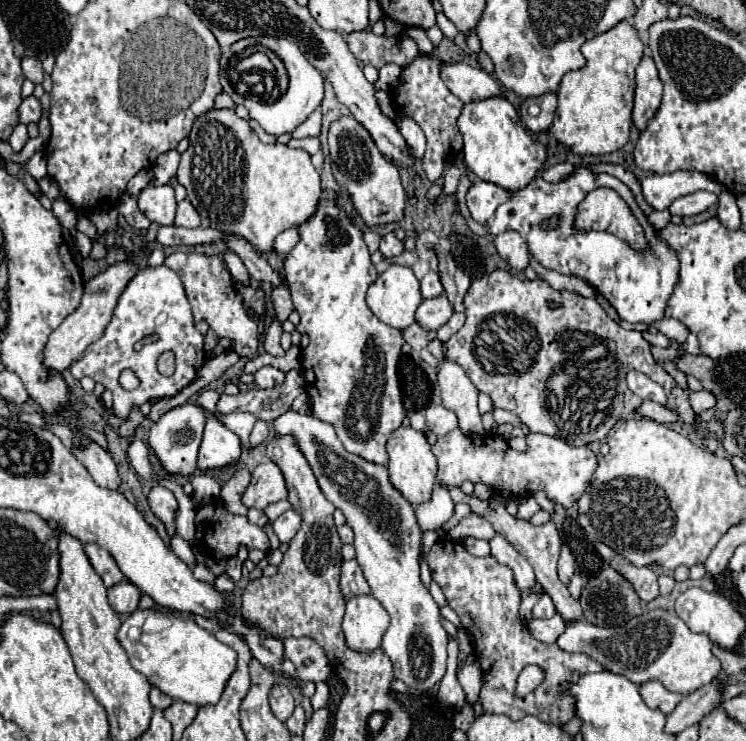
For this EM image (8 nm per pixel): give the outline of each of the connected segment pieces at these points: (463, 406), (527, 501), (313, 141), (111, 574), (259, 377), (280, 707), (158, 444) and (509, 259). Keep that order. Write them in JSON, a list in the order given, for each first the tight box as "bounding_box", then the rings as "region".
[{"bounding_box":[438,360,484,436],"region":[[[444,360],[438,370],[438,384],[442,390],[442,404],[456,412],[460,430],[468,436],[482,436],[484,426],[478,414],[478,388],[468,380],[466,372],[450,360]]]},{"bounding_box":[516,496,540,522],"region":[[[526,496],[526,498],[520,498],[518,500],[518,514],[516,518],[518,520],[524,520],[524,522],[530,522],[530,518],[540,510],[540,506],[536,504],[536,500],[532,496]]]},{"bounding_box":[288,138,320,154],"region":[[[292,138],[292,140],[288,142],[288,146],[290,146],[290,148],[302,148],[302,150],[306,150],[308,154],[316,154],[318,148],[320,148],[320,140],[318,140],[318,138],[302,138],[302,140]]]},{"bounding_box":[84,544,126,588],"region":[[[86,544],[84,550],[86,550],[88,558],[90,558],[90,564],[94,566],[96,574],[102,578],[102,582],[104,582],[106,588],[118,584],[120,580],[126,580],[124,574],[120,572],[116,560],[112,558],[112,554],[108,550],[100,548],[98,544]]]},{"bounding_box":[254,366,284,388],"region":[[[264,366],[254,374],[254,384],[258,388],[272,388],[276,384],[284,382],[284,372],[272,368],[272,366]]]},{"bounding_box":[270,684,294,722],"region":[[[274,684],[270,692],[270,708],[280,722],[286,722],[294,712],[294,698],[284,684]]]},{"bounding_box":[148,404,206,476],"region":[[[184,404],[178,408],[172,408],[170,412],[166,412],[150,430],[150,438],[148,444],[154,450],[154,454],[160,458],[162,466],[166,468],[166,472],[170,474],[182,474],[182,476],[190,476],[196,470],[196,456],[198,456],[198,448],[202,442],[202,432],[204,432],[204,424],[206,424],[206,412],[202,406],[198,404]]]},{"bounding_box":[494,232,528,272],"region":[[[504,232],[494,238],[494,244],[498,248],[500,258],[510,264],[512,270],[524,272],[528,266],[528,244],[524,244],[524,238],[518,232]]]}]

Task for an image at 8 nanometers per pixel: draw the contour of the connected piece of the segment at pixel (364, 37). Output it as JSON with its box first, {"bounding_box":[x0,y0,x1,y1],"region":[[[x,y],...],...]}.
{"bounding_box":[346,32,420,68],"region":[[[352,32],[346,36],[348,48],[357,60],[382,68],[384,64],[394,62],[400,68],[406,68],[412,60],[420,56],[418,44],[410,36],[376,36],[374,32]]]}

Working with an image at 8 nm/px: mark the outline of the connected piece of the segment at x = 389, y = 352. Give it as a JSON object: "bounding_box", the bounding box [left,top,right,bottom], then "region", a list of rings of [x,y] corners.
{"bounding_box":[284,198,406,464],"region":[[[322,198],[316,212],[304,224],[296,226],[296,230],[300,234],[300,240],[284,260],[284,276],[292,292],[294,308],[300,314],[300,324],[296,326],[296,330],[300,334],[308,334],[310,338],[308,348],[302,352],[302,372],[312,390],[318,390],[308,392],[312,414],[336,428],[336,434],[348,452],[358,454],[374,464],[386,464],[388,454],[384,450],[384,444],[406,418],[398,382],[398,360],[402,356],[402,346],[406,344],[406,340],[400,330],[380,322],[366,306],[366,290],[376,282],[378,272],[370,260],[362,232],[352,222],[348,212],[338,206],[334,198]]]}

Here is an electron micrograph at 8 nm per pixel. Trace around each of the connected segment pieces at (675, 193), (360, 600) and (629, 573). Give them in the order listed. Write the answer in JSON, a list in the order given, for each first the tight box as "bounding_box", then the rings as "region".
[{"bounding_box":[640,172,724,210],"region":[[[674,172],[674,174],[650,174],[640,180],[642,194],[654,210],[666,210],[676,198],[692,194],[696,190],[708,190],[720,194],[724,186],[714,178],[700,172]]]},{"bounding_box":[342,594,388,652],"region":[[[372,594],[352,596],[346,602],[346,614],[342,622],[346,644],[358,652],[370,652],[378,648],[388,622],[388,612]]]},{"bounding_box":[596,544,658,602],"region":[[[596,544],[596,550],[614,570],[618,570],[634,586],[634,590],[642,602],[652,602],[658,596],[658,582],[656,582],[658,576],[652,568],[648,568],[648,566],[638,568],[638,566],[630,564],[628,560],[624,560],[624,556],[614,552],[606,544]]]}]

